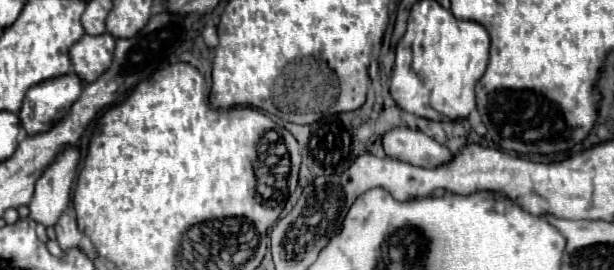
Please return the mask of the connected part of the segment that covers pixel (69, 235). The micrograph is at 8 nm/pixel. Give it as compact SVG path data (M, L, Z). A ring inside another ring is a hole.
M70 210L64 212L64 214L58 218L54 230L56 230L56 240L58 240L58 244L60 244L62 250L78 246L80 240L82 240L82 236L84 236L84 234L78 230L78 226L76 226L76 216L74 216Z

